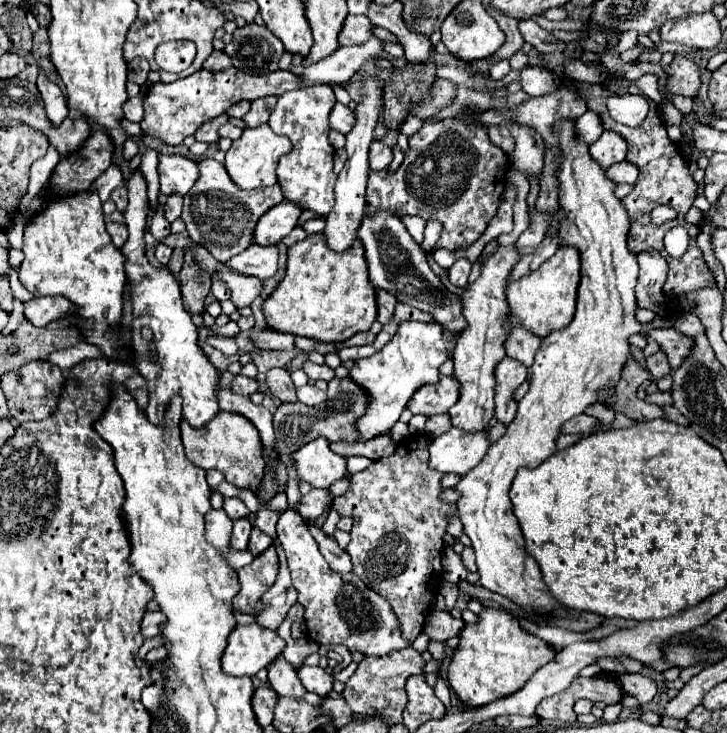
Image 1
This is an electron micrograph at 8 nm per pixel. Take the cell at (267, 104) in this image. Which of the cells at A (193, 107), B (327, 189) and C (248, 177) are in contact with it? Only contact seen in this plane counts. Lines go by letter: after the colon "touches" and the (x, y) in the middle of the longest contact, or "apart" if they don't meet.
A: touches (266, 95)
B: touches (272, 109)
C: touches (256, 126)

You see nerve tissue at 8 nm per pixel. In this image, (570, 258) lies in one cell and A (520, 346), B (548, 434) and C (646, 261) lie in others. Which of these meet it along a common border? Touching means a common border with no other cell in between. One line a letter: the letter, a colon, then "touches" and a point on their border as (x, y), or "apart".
A: touches (527, 330)
B: touches (576, 291)
C: apart

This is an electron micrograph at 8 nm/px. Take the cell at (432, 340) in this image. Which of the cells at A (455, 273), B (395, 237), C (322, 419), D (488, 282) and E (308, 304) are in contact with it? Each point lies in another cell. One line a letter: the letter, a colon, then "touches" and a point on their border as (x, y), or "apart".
A: apart
B: touches (441, 324)
C: touches (368, 405)
D: touches (455, 345)
E: apart

